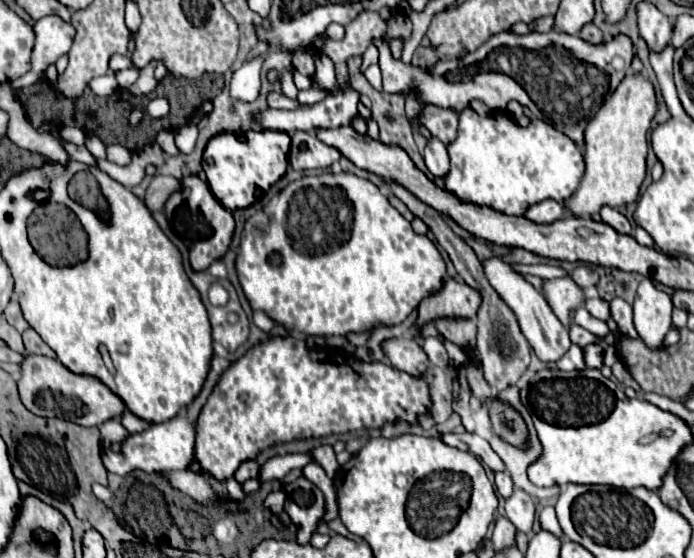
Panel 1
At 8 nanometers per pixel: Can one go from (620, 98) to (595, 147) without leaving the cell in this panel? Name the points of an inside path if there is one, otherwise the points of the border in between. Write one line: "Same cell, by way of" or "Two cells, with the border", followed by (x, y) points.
Same cell, by way of (618, 124)

